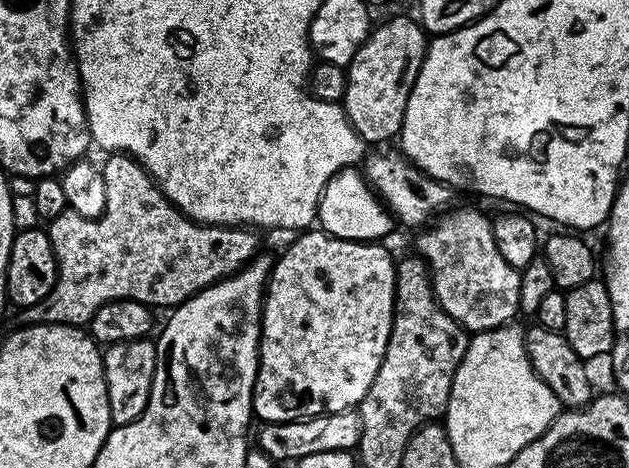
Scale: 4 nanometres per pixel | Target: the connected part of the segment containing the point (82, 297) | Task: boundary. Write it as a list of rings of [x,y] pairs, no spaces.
[[[118,152],[112,153],[108,158],[111,159],[101,166],[107,193],[105,212],[101,217],[86,218],[68,208],[61,212],[61,216],[50,219],[46,232],[51,237],[59,271],[45,300],[22,307],[22,325],[46,324],[83,328],[90,323],[97,308],[110,302],[142,302],[148,308],[174,308],[206,286],[212,286],[213,283],[242,270],[260,253],[259,238],[255,235],[258,233],[254,229],[242,226],[205,226],[194,222],[163,195],[163,191],[155,185],[151,173],[137,158]]]

